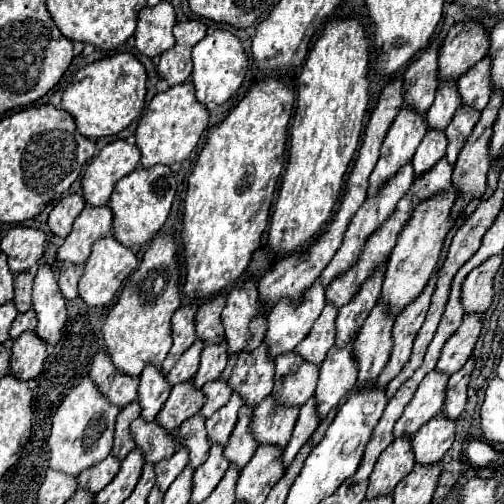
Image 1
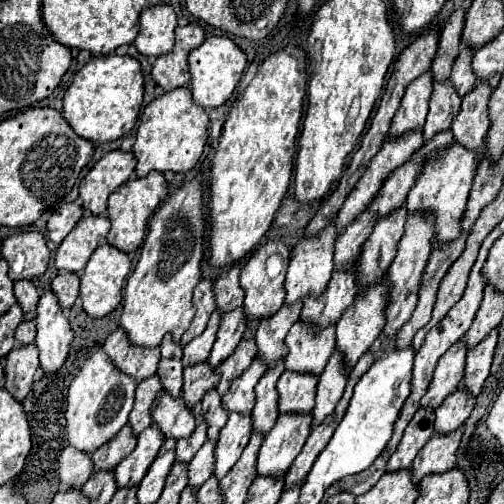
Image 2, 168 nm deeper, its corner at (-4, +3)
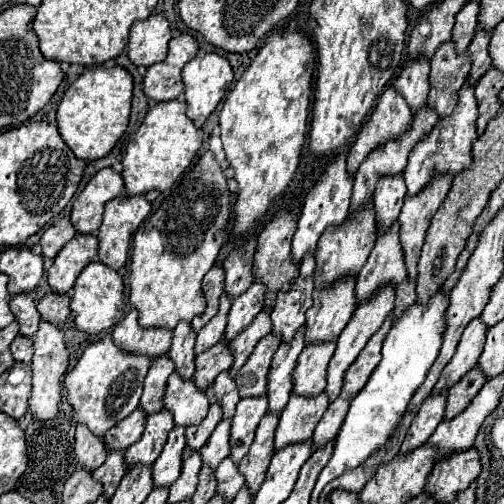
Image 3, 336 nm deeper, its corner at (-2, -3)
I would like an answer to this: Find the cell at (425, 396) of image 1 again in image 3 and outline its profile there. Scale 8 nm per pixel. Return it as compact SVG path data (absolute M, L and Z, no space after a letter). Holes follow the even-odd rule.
M481 317L473 319L465 327L453 359L445 365L437 385L433 389L435 393L439 393L447 387L453 387L467 371L471 371L471 367L477 365L477 361L481 357L481 351L483 351L483 345L485 345L485 333L487 333L487 325L481 321Z

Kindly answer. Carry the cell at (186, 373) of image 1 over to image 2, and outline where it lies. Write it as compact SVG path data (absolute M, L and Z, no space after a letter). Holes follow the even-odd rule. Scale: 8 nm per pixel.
M213 311L213 315L209 317L209 323L207 323L207 327L205 327L205 331L199 335L199 337L195 337L185 349L183 349L183 367L189 367L189 365L197 365L197 363L203 363L203 361L207 361L207 357L209 357L209 351L211 351L211 347L213 347L213 343L215 343L215 333L217 333L217 329L219 329L219 319L221 319L221 315L217 315L215 311Z

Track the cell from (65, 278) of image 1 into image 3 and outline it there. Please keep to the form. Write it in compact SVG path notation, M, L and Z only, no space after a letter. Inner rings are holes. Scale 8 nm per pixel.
M47 293L39 303L37 311L41 313L43 321L49 321L57 327L61 327L69 315L69 297L59 293Z

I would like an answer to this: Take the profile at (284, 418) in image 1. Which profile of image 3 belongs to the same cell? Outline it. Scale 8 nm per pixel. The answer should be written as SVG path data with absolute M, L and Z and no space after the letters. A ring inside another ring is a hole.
M335 341L309 343L301 351L299 363L293 371L293 393L311 397L325 391L327 365L333 353L335 353Z

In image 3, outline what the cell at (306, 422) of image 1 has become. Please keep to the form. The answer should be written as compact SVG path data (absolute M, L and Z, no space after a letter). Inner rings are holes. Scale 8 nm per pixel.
M389 283L387 287L381 287L375 295L367 297L367 299L359 305L359 309L355 309L355 313L351 315L347 327L341 331L341 335L339 335L339 339L337 339L337 349L335 349L335 355L333 355L333 359L331 359L331 363L329 363L329 369L327 369L327 389L325 389L325 393L329 395L331 401L333 401L333 399L339 395L339 391L341 391L345 371L347 371L349 365L357 359L357 355L359 355L361 349L367 345L367 341L371 339L371 335L381 327L383 319L385 319L387 313L393 309L393 303L395 303L395 287Z

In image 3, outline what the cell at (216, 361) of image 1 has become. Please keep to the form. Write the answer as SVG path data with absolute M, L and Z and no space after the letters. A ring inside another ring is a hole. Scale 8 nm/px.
M255 281L245 293L233 299L233 305L229 311L229 323L225 329L227 341L231 341L241 329L245 329L255 319L255 315L265 307L265 293L267 293L267 287Z

